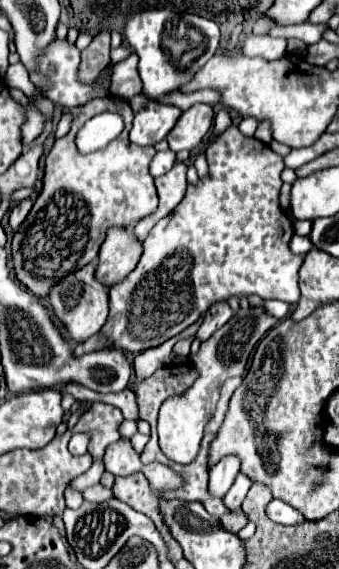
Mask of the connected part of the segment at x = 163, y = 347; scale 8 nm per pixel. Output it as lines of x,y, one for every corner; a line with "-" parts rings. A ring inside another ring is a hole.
199,319
195,325
191,325
189,329
185,329
183,333
169,339
169,341
151,348
149,351
139,353
133,362
136,381
140,382
147,379
158,369
165,367
165,365
171,365
173,358
173,346
177,341
188,338
189,335
195,335
195,331
199,329
199,323
201,323
201,319

